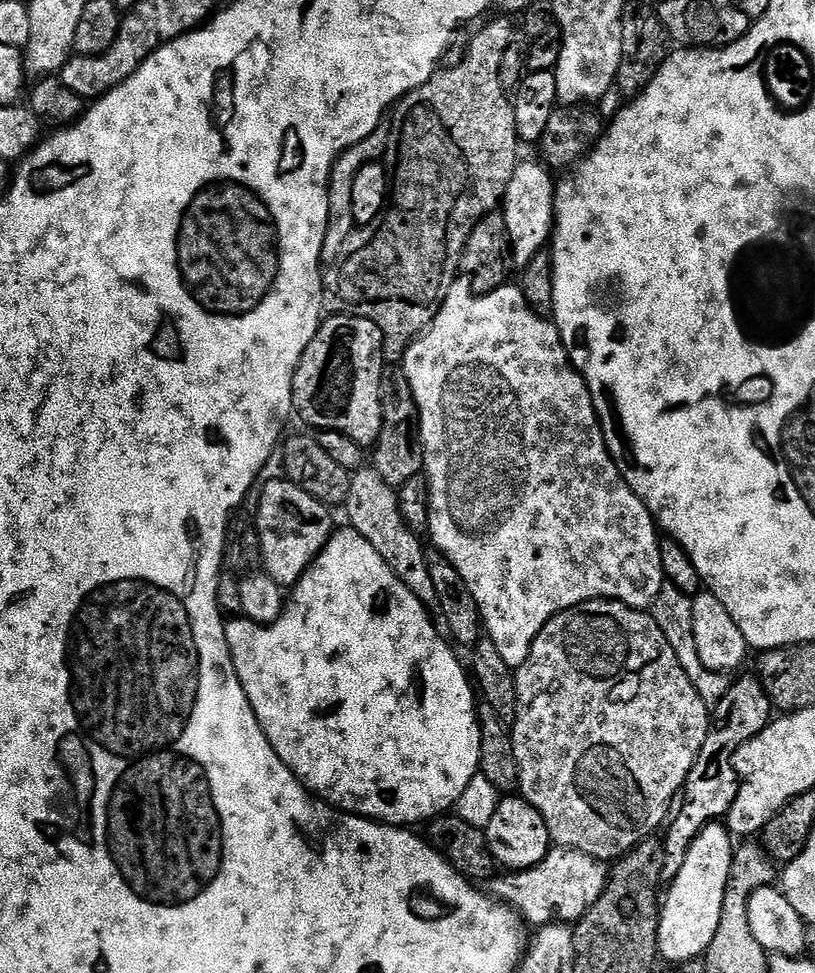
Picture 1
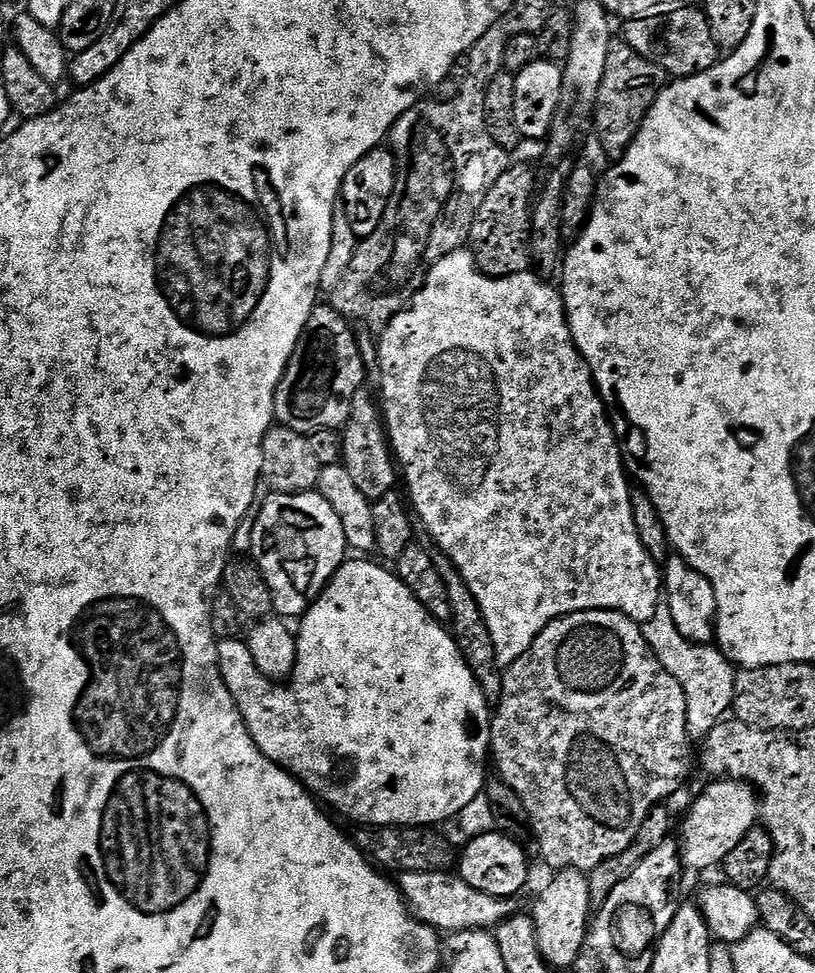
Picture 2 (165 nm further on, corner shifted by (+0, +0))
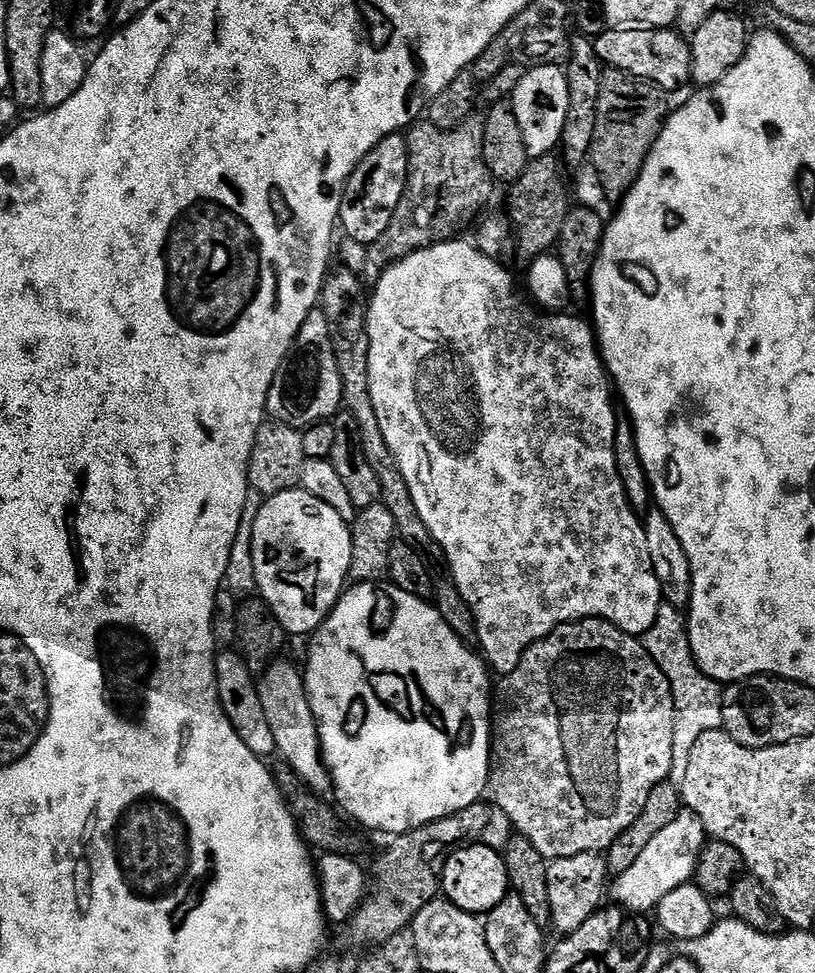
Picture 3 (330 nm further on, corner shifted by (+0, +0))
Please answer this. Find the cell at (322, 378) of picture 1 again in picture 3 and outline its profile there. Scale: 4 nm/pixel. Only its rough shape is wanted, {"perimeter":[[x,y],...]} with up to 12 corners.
{"perimeter":[[314,310],[270,386],[266,412],[303,430],[341,411],[326,314]]}

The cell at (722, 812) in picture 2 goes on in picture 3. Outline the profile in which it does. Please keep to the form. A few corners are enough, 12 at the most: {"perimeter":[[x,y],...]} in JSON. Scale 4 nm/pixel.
{"perimeter":[[681,811],[615,877],[611,899],[651,913],[695,877],[704,824]]}

